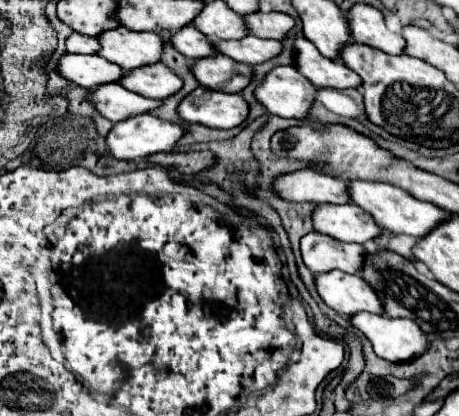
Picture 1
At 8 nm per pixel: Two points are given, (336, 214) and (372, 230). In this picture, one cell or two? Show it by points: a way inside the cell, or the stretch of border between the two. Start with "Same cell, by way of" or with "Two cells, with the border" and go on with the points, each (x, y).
Same cell, by way of (355, 224)

